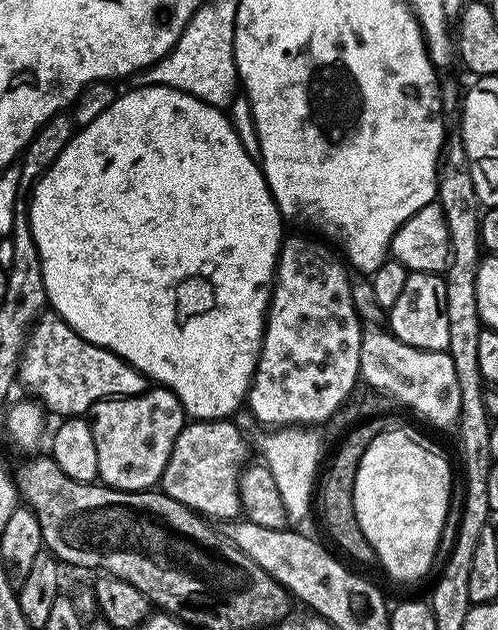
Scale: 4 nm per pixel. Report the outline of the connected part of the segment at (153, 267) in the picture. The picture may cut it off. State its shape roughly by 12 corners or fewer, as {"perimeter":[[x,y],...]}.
{"perimeter":[[123,92],[35,184],[55,314],[228,419],[285,220],[221,108]]}

